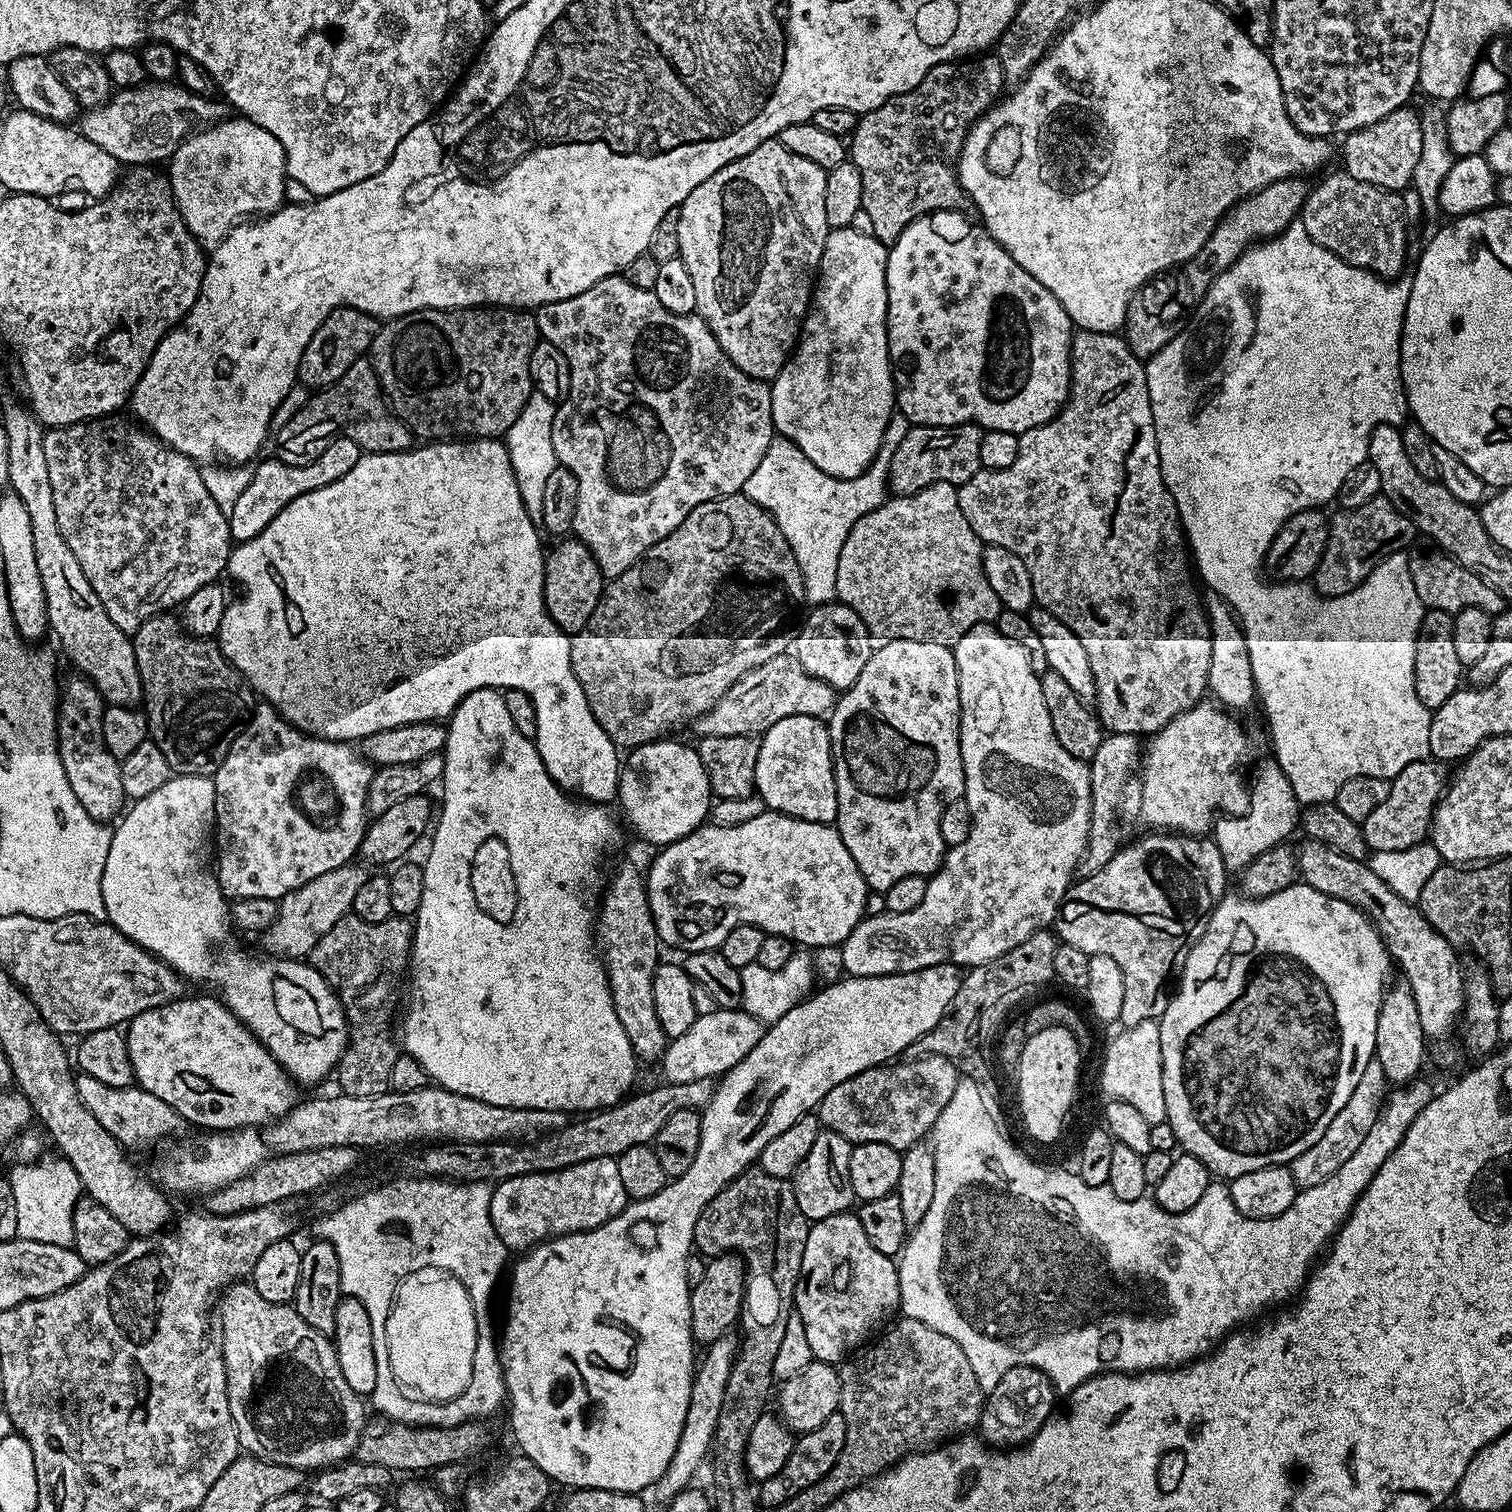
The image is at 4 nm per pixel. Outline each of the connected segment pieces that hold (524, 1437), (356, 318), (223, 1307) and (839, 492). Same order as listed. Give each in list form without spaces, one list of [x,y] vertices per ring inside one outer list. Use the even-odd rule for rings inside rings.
[[[939,964],[938,966],[930,966],[923,968],[917,972],[903,972],[902,974],[890,974],[889,976],[849,976],[836,981],[836,983],[825,983],[821,992],[813,991],[811,995],[793,1006],[786,1014],[782,1014],[782,1018],[778,1018],[765,1031],[764,1037],[758,1042],[758,1046],[754,1046],[754,1050],[750,1050],[750,1054],[746,1054],[746,1058],[742,1058],[742,1062],[738,1062],[738,1066],[734,1066],[729,1072],[724,1073],[719,1077],[718,1083],[715,1085],[712,1097],[702,1109],[700,1117],[700,1125],[702,1126],[702,1138],[698,1142],[698,1154],[694,1154],[694,1162],[690,1162],[690,1170],[686,1170],[686,1174],[669,1179],[662,1190],[658,1190],[658,1194],[654,1194],[645,1200],[632,1200],[626,1205],[622,1211],[610,1218],[602,1226],[591,1228],[588,1232],[571,1232],[565,1236],[554,1236],[551,1240],[543,1240],[540,1244],[535,1244],[533,1248],[527,1249],[523,1253],[524,1256],[516,1265],[513,1263],[510,1268],[510,1276],[512,1272],[512,1281],[508,1284],[508,1309],[504,1312],[504,1329],[501,1327],[498,1332],[500,1342],[500,1364],[504,1367],[504,1386],[506,1389],[506,1412],[508,1408],[508,1416],[512,1419],[512,1436],[516,1439],[516,1444],[523,1455],[531,1458],[534,1463],[542,1471],[547,1474],[548,1479],[555,1482],[557,1485],[565,1484],[565,1489],[573,1488],[597,1488],[598,1490],[618,1490],[619,1492],[635,1492],[643,1493],[645,1490],[651,1489],[652,1485],[658,1482],[658,1478],[662,1478],[662,1474],[666,1474],[666,1466],[670,1466],[670,1458],[674,1458],[674,1450],[678,1450],[678,1438],[682,1434],[682,1422],[686,1422],[686,1409],[690,1406],[690,1390],[692,1389],[692,1377],[694,1369],[698,1364],[698,1356],[692,1353],[694,1349],[694,1341],[692,1338],[692,1327],[690,1326],[690,1298],[692,1293],[686,1284],[686,1260],[688,1256],[693,1255],[694,1245],[694,1226],[698,1222],[700,1212],[706,1210],[706,1206],[713,1198],[718,1195],[721,1190],[732,1182],[734,1178],[741,1176],[743,1172],[747,1172],[759,1161],[762,1150],[766,1150],[766,1142],[770,1142],[770,1138],[778,1138],[778,1134],[782,1134],[782,1130],[786,1130],[790,1126],[794,1126],[794,1122],[798,1122],[798,1118],[809,1115],[813,1110],[819,1109],[822,1098],[826,1098],[826,1094],[830,1094],[830,1090],[834,1090],[834,1086],[838,1086],[838,1082],[846,1082],[846,1078],[854,1078],[854,1074],[858,1074],[862,1070],[870,1070],[878,1068],[882,1064],[895,1061],[903,1052],[910,1047],[911,1044],[918,1038],[922,1038],[922,1034],[926,1034],[930,1030],[934,1030],[934,1026],[938,1026],[938,1022],[942,1018],[942,1014],[950,1006],[950,1002],[954,998],[954,994],[958,994],[958,986],[962,979],[962,972],[957,965],[954,964]]]
[[[335,308],[324,319],[322,326],[314,330],[310,342],[300,359],[298,380],[305,389],[319,390],[328,388],[350,370],[356,360],[361,359],[371,349],[372,340],[380,332],[381,325],[375,316],[353,308]]]
[[[237,1282],[223,1289],[218,1312],[219,1308],[221,1337],[218,1343],[226,1366],[230,1414],[240,1435],[241,1449],[259,1460],[301,1470],[323,1470],[349,1459],[364,1433],[365,1401],[350,1390],[346,1378],[342,1378],[335,1343],[325,1333],[314,1330],[292,1304],[266,1302],[248,1282]]]
[[[899,410],[893,411],[872,465],[853,480],[839,480],[818,470],[794,442],[783,438],[772,439],[766,454],[762,454],[762,462],[758,462],[754,474],[746,478],[743,495],[769,512],[774,522],[778,522],[778,530],[782,530],[786,542],[790,542],[790,550],[802,570],[804,598],[809,605],[836,600],[838,554],[842,542],[846,542],[854,522],[870,514],[889,495],[894,450],[898,450],[902,438],[906,438],[909,427],[907,418]]]

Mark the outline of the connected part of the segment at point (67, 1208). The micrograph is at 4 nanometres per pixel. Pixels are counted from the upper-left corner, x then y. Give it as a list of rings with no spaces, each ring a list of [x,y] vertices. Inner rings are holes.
[[[63,1158],[56,1160],[37,1159],[35,1162],[24,1162],[20,1169],[10,1176],[14,1190],[14,1203],[18,1205],[17,1237],[34,1242],[50,1242],[54,1246],[69,1246],[75,1238],[72,1216],[76,1203],[81,1200],[80,1179]]]

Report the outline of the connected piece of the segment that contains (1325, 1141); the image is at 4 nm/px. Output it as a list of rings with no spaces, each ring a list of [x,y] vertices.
[[[1373,1058],[1366,1066],[1366,1070],[1362,1070],[1362,1079],[1358,1086],[1354,1086],[1354,1094],[1350,1094],[1346,1106],[1342,1106],[1342,1110],[1334,1114],[1334,1122],[1326,1126],[1326,1134],[1322,1134],[1322,1138],[1318,1138],[1318,1142],[1314,1142],[1310,1150],[1302,1150],[1302,1154],[1298,1154],[1298,1158],[1292,1160],[1290,1167],[1297,1189],[1318,1186],[1320,1182],[1326,1182],[1326,1178],[1330,1178],[1330,1174],[1334,1174],[1338,1166],[1343,1166],[1351,1158],[1354,1150],[1358,1150],[1362,1138],[1370,1134],[1370,1126],[1374,1126],[1374,1122],[1380,1117],[1389,1092],[1390,1085],[1382,1070],[1382,1062]]]

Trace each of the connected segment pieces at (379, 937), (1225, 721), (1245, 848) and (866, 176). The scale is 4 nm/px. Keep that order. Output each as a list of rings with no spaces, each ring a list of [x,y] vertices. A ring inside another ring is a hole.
[[[349,914],[343,916],[338,922],[334,922],[334,926],[330,926],[330,930],[326,930],[326,934],[322,934],[322,938],[318,938],[318,942],[310,954],[312,967],[318,970],[318,974],[322,974],[322,978],[326,978],[326,982],[330,985],[332,991],[335,992],[338,999],[340,999],[340,1006],[344,1009],[344,1017],[348,1020],[348,1044],[344,1047],[344,1053],[340,1055],[340,1062],[334,1069],[334,1080],[340,1083],[339,1091],[345,1096],[377,1096],[378,1094],[389,1091],[390,1069],[394,1067],[394,1062],[398,1055],[398,1040],[394,1035],[394,1020],[392,1024],[392,1003],[396,1000],[396,991],[398,991],[399,988],[401,991],[402,981],[405,979],[410,967],[410,961],[412,959],[413,927],[414,924],[411,919],[395,914],[386,922],[374,922],[373,924],[370,922],[362,922],[362,918]]]
[[[1201,702],[1194,705],[1190,710],[1178,714],[1162,730],[1152,733],[1147,737],[1146,743],[1142,748],[1142,759],[1138,765],[1138,780],[1140,776],[1140,816],[1149,824],[1152,830],[1167,830],[1185,836],[1204,836],[1213,827],[1214,817],[1219,808],[1232,808],[1235,804],[1243,805],[1246,800],[1246,780],[1244,784],[1244,772],[1240,767],[1244,764],[1244,759],[1248,756],[1248,736],[1244,733],[1244,728],[1239,724],[1237,717],[1231,711],[1225,710],[1219,703]]]
[[[1268,758],[1257,766],[1256,781],[1253,784],[1251,781],[1250,799],[1244,810],[1241,816],[1232,816],[1229,820],[1217,819],[1214,824],[1214,839],[1228,870],[1244,869],[1259,852],[1285,843],[1289,839],[1287,836],[1297,831],[1302,805],[1296,799],[1294,786],[1290,786],[1290,778],[1286,778],[1274,758]]]
[[[984,54],[979,58],[934,66],[914,90],[906,90],[906,94],[882,102],[882,106],[857,119],[856,130],[850,137],[850,159],[858,166],[858,174],[862,174],[862,208],[871,219],[874,236],[884,245],[891,246],[898,234],[919,216],[927,216],[929,212],[959,214],[964,207],[969,207],[969,198],[958,175],[960,151],[972,125],[1001,99],[1005,88],[1002,62],[995,54]]]

